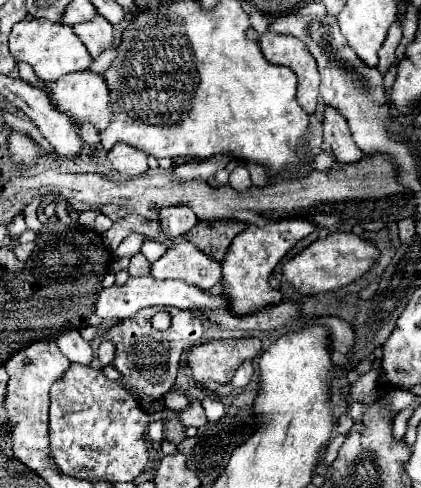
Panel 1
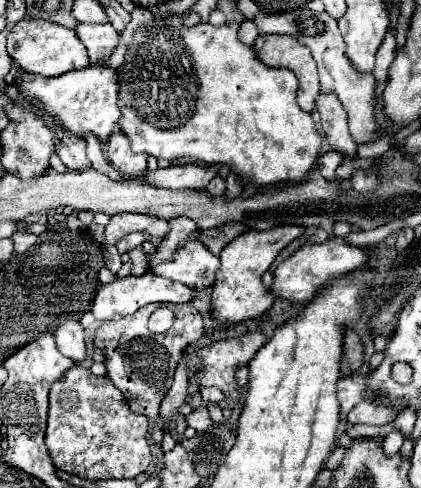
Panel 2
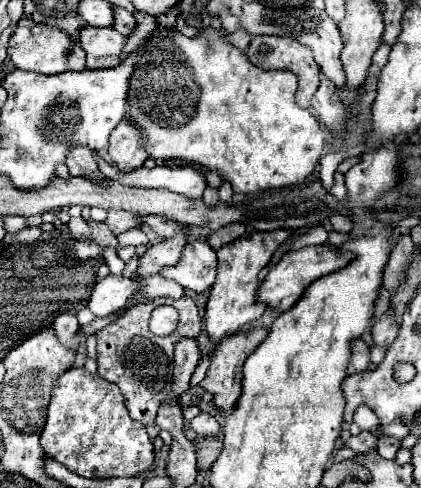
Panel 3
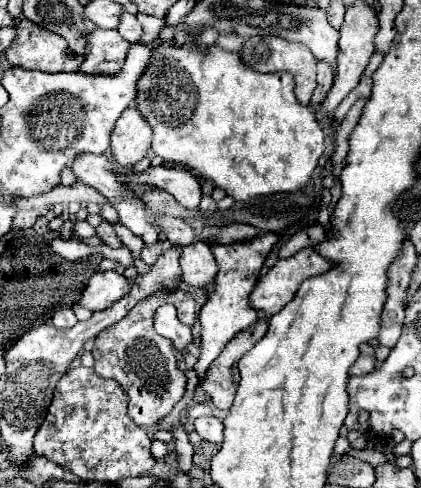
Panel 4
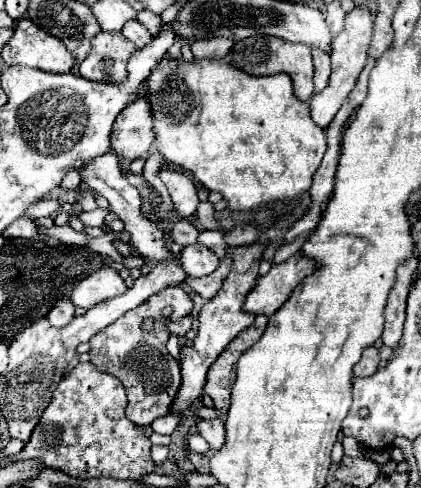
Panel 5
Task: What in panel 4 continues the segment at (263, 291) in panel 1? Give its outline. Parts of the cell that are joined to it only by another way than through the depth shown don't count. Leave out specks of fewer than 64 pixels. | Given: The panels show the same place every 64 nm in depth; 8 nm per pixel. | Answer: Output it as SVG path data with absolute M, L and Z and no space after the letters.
M258 234L252 240L240 242L240 244L212 244L214 238L208 238L206 242L212 246L212 252L216 256L218 262L218 276L216 276L216 286L214 292L210 294L208 302L202 306L200 310L200 324L202 324L202 350L200 350L200 358L196 364L196 372L200 378L204 378L206 368L218 358L218 354L222 352L222 348L244 328L252 326L260 314L258 310L254 310L250 306L250 292L254 290L256 282L258 282L258 272L264 266L266 256L272 252L272 246L280 240L280 234Z

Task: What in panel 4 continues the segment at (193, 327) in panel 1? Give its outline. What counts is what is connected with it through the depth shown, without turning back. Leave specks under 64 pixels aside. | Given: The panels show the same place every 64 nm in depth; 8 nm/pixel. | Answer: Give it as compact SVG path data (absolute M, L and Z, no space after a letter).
M182 290L178 292L156 292L152 296L146 296L140 304L136 304L120 322L104 328L100 336L96 336L96 348L94 348L94 370L102 378L116 380L124 392L128 394L130 406L128 416L138 426L154 426L160 418L168 416L174 408L174 404L184 396L186 392L186 376L178 370L176 358L172 354L172 340L162 338L154 332L154 312L158 306L172 302L178 308L180 322L194 326L196 322L196 310L194 310L194 298Z

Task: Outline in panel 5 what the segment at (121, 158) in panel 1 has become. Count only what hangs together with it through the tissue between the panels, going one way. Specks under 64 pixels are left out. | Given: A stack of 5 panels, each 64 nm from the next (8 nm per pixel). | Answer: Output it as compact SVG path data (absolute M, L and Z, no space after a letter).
M144 98L128 104L114 122L112 128L112 150L120 160L146 158L154 144L152 112Z

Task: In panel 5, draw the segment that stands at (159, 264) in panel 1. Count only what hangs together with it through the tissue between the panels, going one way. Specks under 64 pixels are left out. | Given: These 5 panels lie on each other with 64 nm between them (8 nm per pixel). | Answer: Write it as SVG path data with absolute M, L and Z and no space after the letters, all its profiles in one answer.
M198 242L182 248L182 252L180 252L180 262L182 262L182 268L184 268L186 276L190 276L190 278L208 276L208 274L212 274L212 272L218 268L218 264L220 264L220 260L216 258L216 254L214 254L210 248L198 244Z

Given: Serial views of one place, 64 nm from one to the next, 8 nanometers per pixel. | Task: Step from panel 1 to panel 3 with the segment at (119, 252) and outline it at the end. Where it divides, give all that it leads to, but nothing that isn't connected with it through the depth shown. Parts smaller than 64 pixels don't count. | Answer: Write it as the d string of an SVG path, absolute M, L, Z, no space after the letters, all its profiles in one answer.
M130 230L130 232L124 232L118 236L118 248L124 248L124 246L144 246L148 244L148 236L142 232L142 230Z

